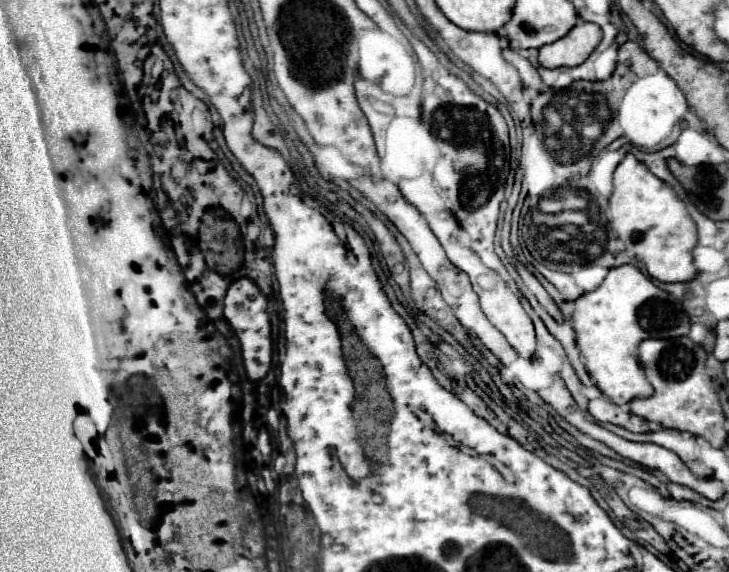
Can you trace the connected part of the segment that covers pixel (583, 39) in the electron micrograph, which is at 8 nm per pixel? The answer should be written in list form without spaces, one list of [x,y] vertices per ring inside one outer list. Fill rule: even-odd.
[[[578,22],[564,38],[542,46],[538,60],[544,68],[578,66],[592,54],[592,50],[600,44],[600,40],[602,30],[598,24]]]

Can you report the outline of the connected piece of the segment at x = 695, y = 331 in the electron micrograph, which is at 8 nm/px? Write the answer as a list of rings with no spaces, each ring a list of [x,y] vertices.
[[[692,324],[692,330],[690,330],[688,336],[690,336],[696,344],[700,344],[700,346],[710,348],[710,344],[712,344],[712,330],[706,328],[704,324]]]

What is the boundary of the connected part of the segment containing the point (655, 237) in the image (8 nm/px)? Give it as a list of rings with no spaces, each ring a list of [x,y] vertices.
[[[626,154],[614,172],[614,192],[606,214],[618,238],[636,254],[640,262],[646,264],[652,278],[660,282],[690,282],[696,278],[698,270],[692,262],[692,250],[698,236],[694,220],[676,192],[666,182],[656,178],[632,154]]]

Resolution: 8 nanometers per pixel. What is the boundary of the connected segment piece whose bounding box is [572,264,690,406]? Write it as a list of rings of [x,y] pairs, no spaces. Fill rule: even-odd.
[[[630,264],[612,268],[594,292],[582,294],[574,302],[572,324],[590,378],[618,406],[634,398],[648,398],[654,392],[640,368],[638,344],[646,338],[686,336],[690,330],[690,318],[684,312],[676,312],[670,296]]]

